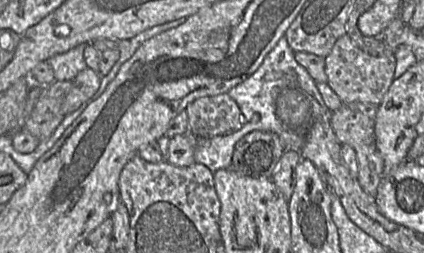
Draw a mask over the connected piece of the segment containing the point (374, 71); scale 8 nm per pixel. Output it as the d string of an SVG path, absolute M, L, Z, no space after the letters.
M347 34L337 39L330 53L325 57L326 83L338 95L342 103L359 101L379 105L395 80L395 68L395 55L371 56L358 48Z

